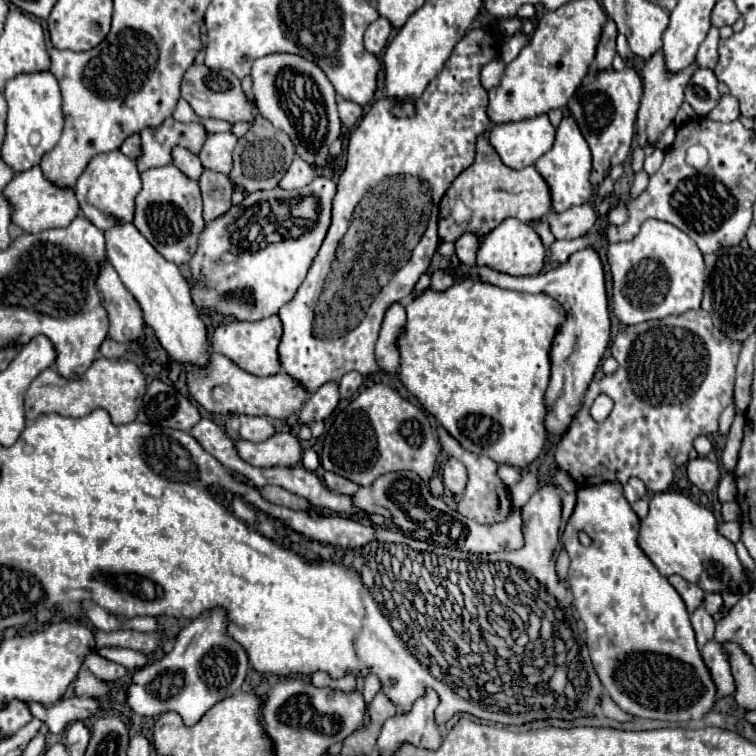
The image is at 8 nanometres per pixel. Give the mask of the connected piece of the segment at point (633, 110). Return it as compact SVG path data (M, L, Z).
M625 67L623 71L615 71L615 69L591 71L581 81L575 95L569 99L567 109L573 115L575 123L579 125L593 155L593 171L591 171L593 185L599 185L603 177L609 173L609 169L613 165L623 163L623 159L629 155L635 137L635 119L637 119L641 93L643 89L639 75L635 73L635 69Z

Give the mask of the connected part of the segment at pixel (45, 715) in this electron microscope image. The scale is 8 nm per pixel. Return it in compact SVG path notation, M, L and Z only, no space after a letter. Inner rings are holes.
M69 697L61 699L53 705L29 705L29 711L33 717L37 717L51 733L61 733L71 725L73 721L83 721L97 713L97 699L91 697Z

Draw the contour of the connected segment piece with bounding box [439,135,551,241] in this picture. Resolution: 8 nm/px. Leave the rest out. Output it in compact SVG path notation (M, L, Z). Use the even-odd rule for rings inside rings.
M481 135L481 137L477 137L477 151L475 151L473 165L467 167L451 183L449 193L441 201L441 207L439 207L439 239L441 241L457 241L465 231L475 233L475 235L485 235L507 217L517 217L523 223L535 223L549 211L551 211L549 187L547 187L545 179L537 173L537 169L535 167L525 167L521 171L509 169L507 165L501 163L497 151ZM457 201L465 201L465 203L469 201L471 219L465 227L459 225L451 215L451 209Z

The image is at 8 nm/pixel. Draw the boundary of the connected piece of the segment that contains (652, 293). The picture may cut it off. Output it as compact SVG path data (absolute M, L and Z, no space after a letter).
M647 219L633 241L609 245L607 257L613 275L613 311L623 325L699 309L706 282L703 255L697 243L675 225Z

